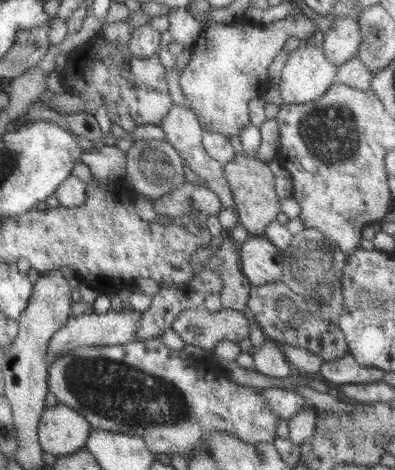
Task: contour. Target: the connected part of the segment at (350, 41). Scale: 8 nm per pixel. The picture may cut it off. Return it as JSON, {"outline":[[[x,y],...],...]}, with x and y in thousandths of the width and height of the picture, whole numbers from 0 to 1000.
{"outline":[[[856,34],[841,45],[820,87],[810,96],[835,132],[853,143],[906,117],[916,72],[904,38]]]}

